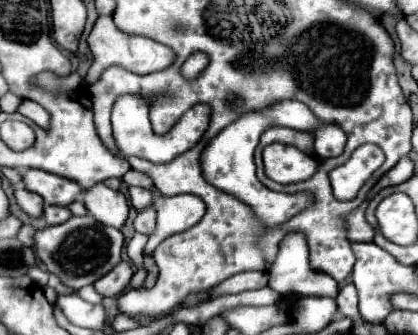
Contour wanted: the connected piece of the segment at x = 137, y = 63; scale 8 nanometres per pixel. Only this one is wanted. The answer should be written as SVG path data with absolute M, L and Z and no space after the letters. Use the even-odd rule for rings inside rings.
M98 17L92 33L88 35L88 47L92 53L92 65L90 65L86 79L84 79L88 85L94 85L98 81L98 75L102 75L112 65L124 67L132 73L154 73L154 71L168 67L174 61L174 53L166 45L160 45L152 39L128 35L128 33L120 31L118 27L114 27L112 17Z

